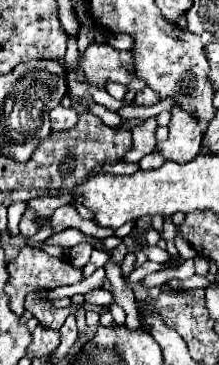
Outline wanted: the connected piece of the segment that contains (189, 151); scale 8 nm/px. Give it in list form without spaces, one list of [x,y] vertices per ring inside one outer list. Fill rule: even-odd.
[[[173,107],[171,115],[173,117],[169,123],[169,139],[159,141],[157,149],[167,161],[187,163],[199,153],[203,139],[201,129],[197,125],[197,119],[179,107]]]

